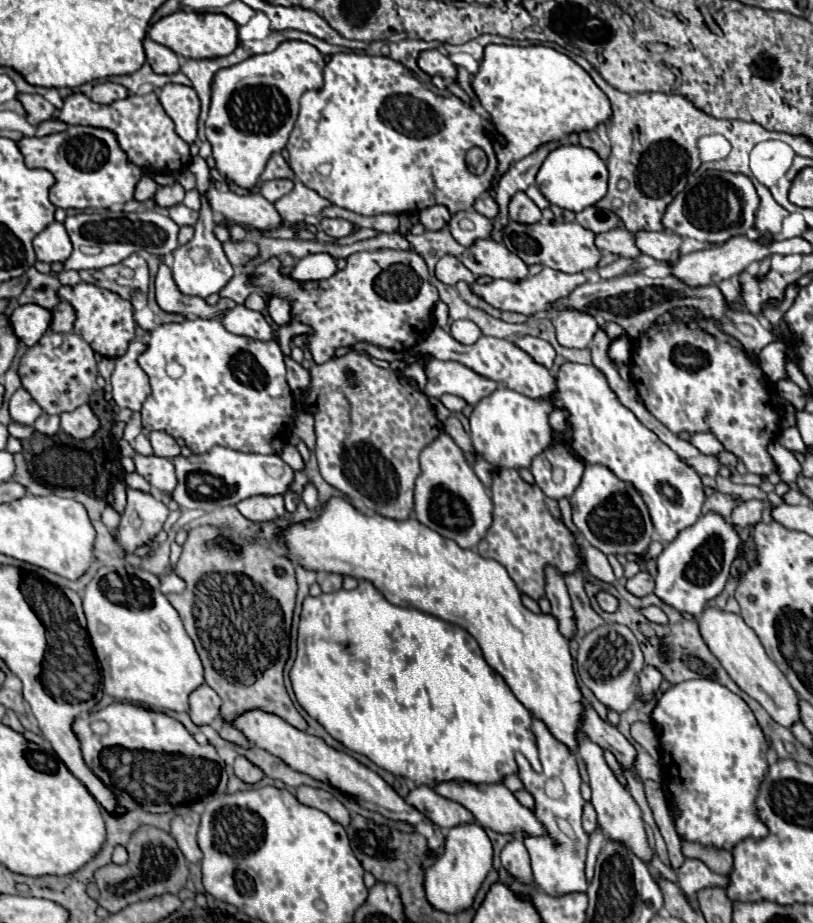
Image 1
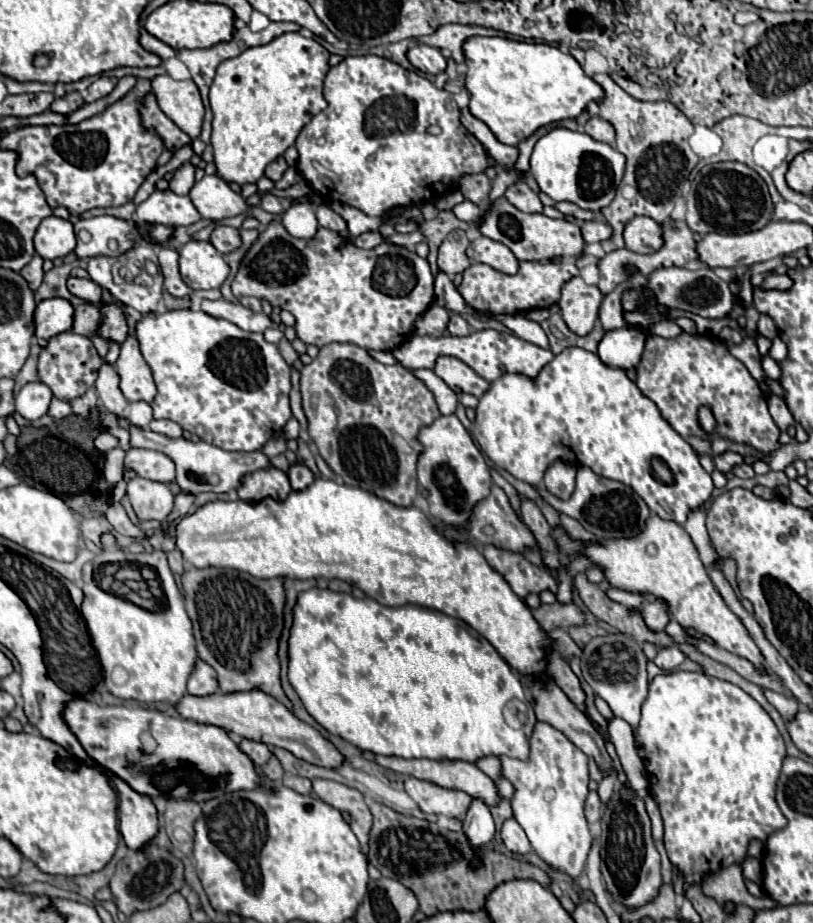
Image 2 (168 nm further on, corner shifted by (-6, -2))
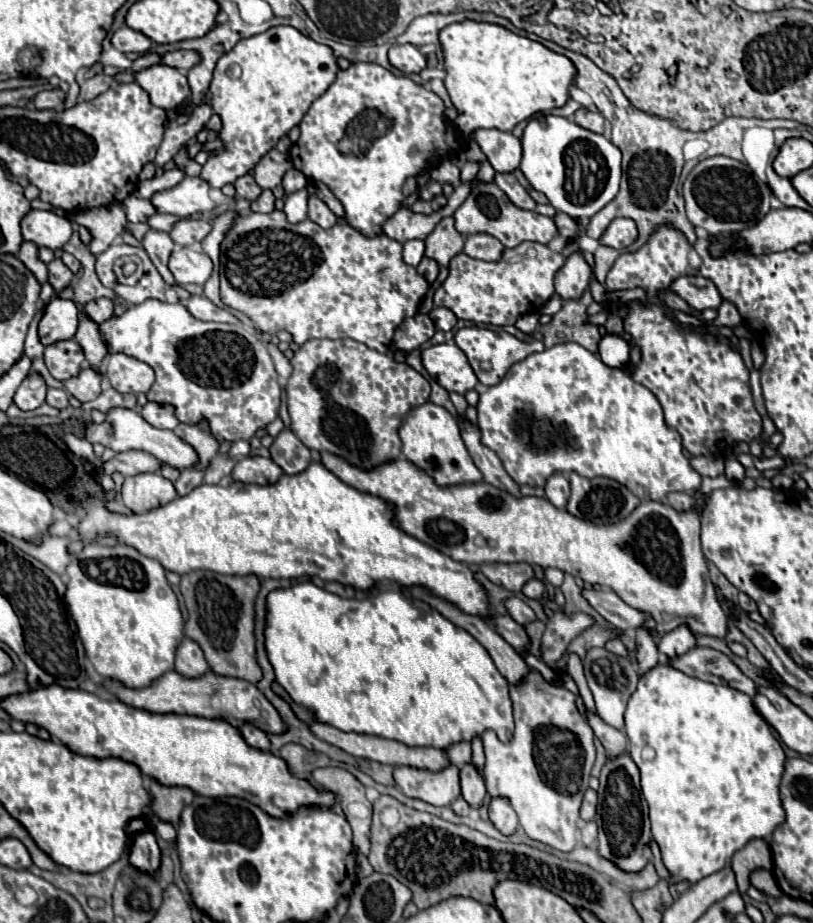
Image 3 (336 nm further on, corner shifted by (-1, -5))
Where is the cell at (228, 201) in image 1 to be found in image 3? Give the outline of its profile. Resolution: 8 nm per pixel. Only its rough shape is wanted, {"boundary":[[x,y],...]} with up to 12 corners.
{"boundary":[[185,177],[151,195],[157,213],[189,217],[215,209],[209,185]]}

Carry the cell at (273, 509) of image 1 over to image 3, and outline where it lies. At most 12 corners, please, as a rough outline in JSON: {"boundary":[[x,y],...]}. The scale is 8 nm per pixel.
{"boundary":[[243,457],[233,479],[271,485],[283,475],[267,457]]}

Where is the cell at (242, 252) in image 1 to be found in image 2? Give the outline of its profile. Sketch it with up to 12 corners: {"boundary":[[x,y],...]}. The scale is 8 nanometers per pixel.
{"boundary":[[214,228],[210,242],[220,254],[242,246],[240,230]]}

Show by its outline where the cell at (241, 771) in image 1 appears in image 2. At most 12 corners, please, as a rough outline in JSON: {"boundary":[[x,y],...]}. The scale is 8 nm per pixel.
{"boundary":[[242,740],[240,750],[256,768],[272,756],[266,744]]}

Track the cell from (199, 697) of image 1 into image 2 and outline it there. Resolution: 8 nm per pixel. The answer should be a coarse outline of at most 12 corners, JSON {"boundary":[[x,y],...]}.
{"boundary":[[198,660],[188,694],[210,696],[218,692],[216,672]]}

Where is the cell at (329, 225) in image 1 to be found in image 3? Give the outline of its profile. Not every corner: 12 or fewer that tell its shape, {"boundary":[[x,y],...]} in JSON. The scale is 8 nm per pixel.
{"boundary":[[309,195],[309,219],[329,229],[337,215],[315,195]]}

